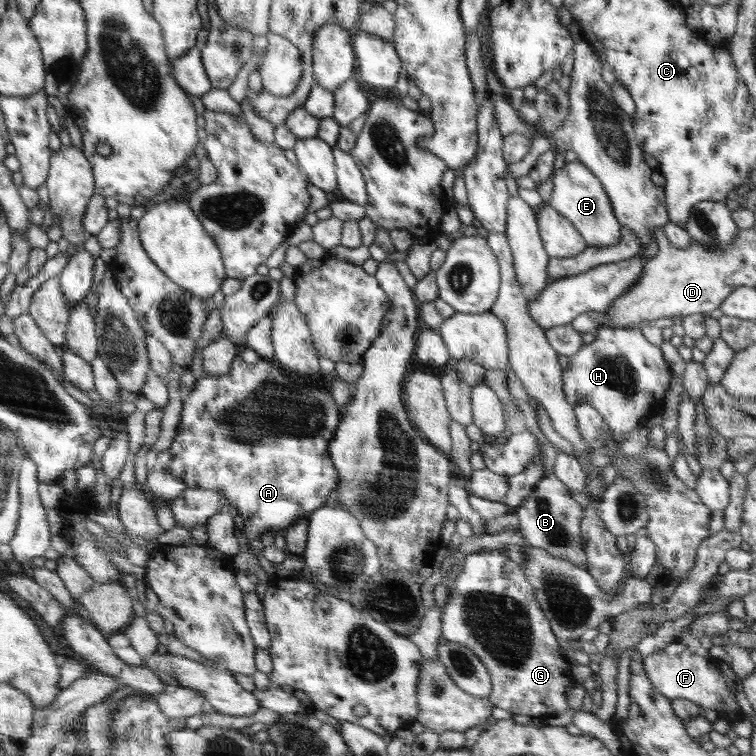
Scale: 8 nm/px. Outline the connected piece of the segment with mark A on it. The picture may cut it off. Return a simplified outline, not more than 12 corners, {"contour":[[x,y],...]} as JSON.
{"contour":[[270,362],[185,393],[163,469],[242,540],[332,499],[342,410]]}

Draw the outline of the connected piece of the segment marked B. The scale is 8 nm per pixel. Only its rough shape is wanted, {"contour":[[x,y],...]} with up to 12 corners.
{"contour":[[544,476],[514,512],[528,544],[585,568],[583,508]]}

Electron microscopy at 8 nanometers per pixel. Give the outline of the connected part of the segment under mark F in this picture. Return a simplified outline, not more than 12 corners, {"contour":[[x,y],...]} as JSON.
{"contour":[[676,641],[647,655],[647,679],[666,698],[718,718],[744,718],[717,659]]}

